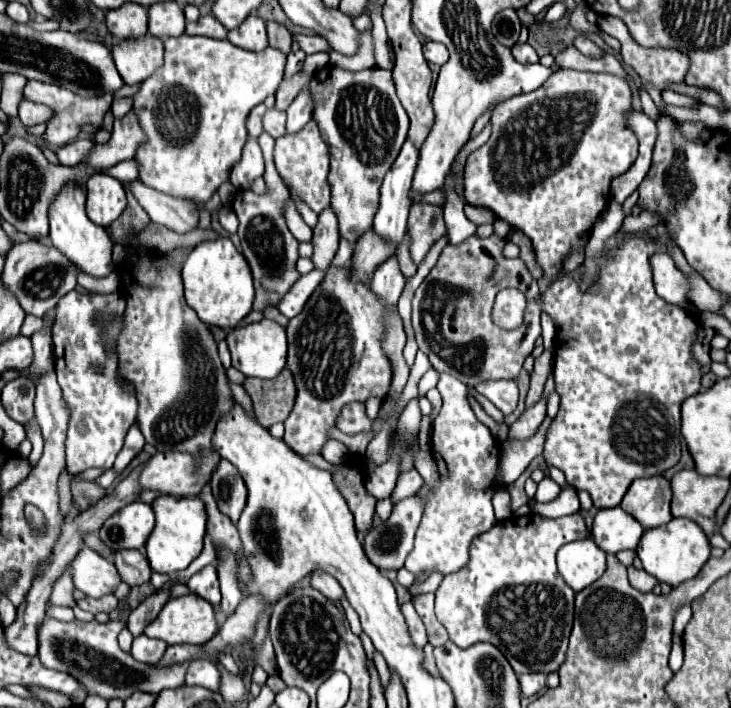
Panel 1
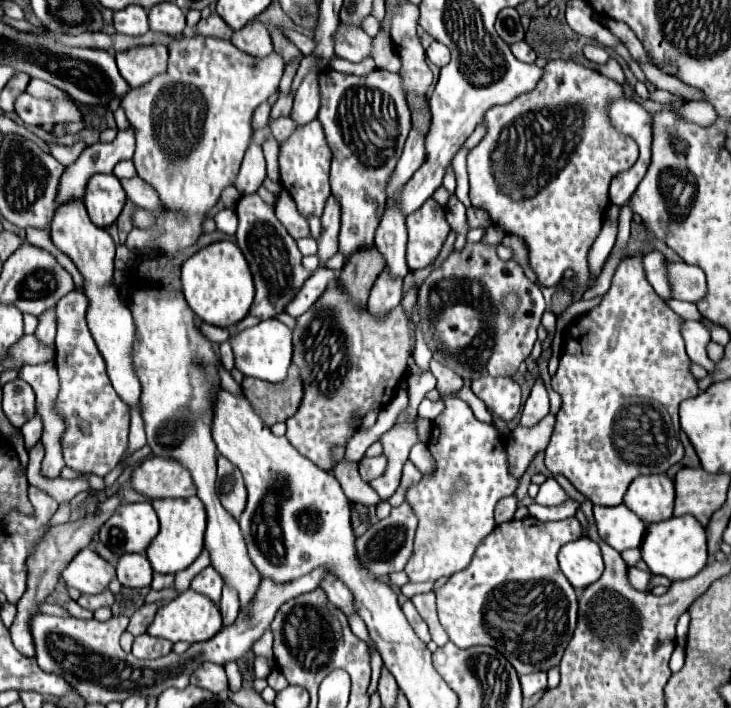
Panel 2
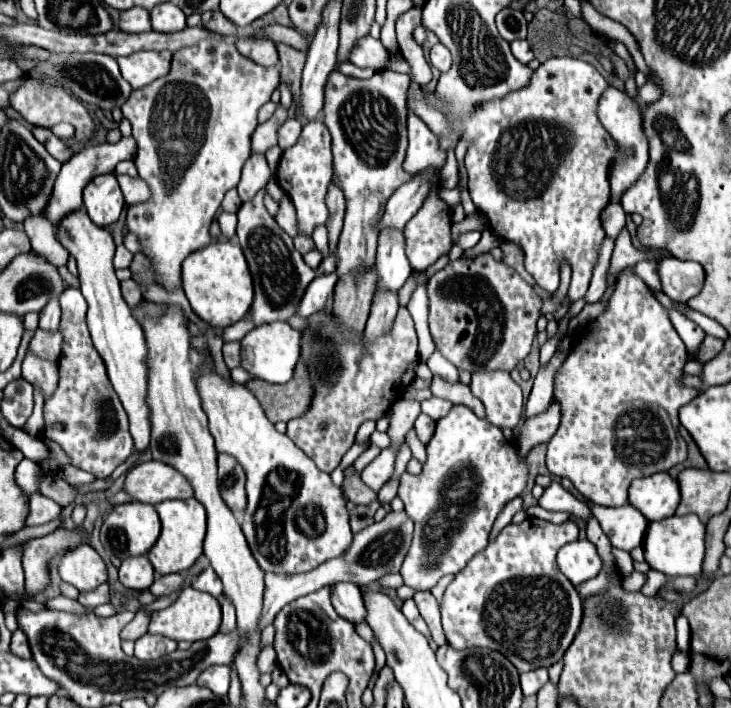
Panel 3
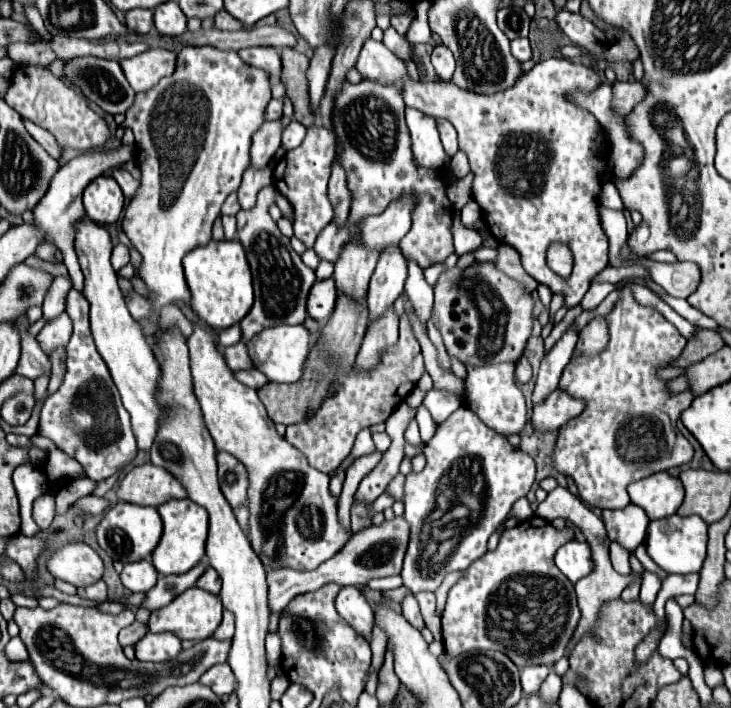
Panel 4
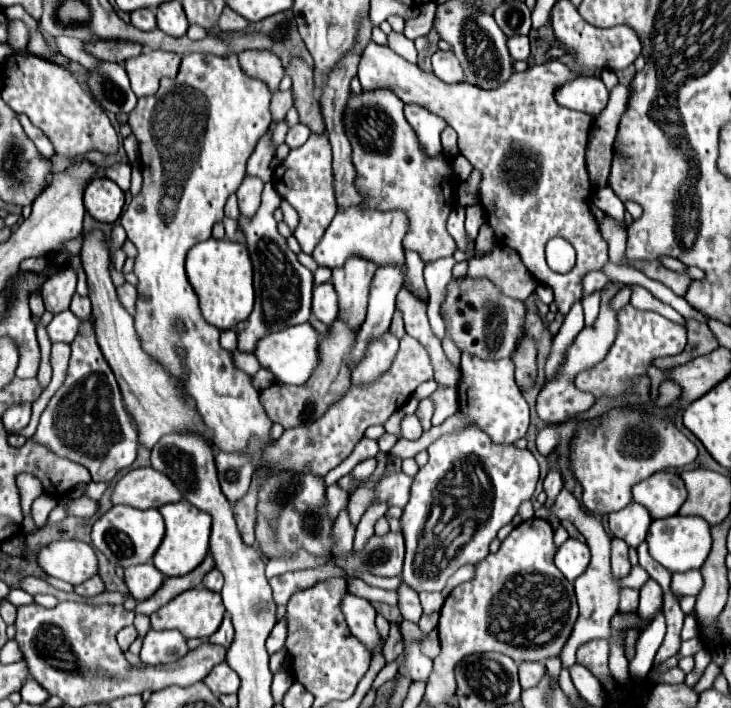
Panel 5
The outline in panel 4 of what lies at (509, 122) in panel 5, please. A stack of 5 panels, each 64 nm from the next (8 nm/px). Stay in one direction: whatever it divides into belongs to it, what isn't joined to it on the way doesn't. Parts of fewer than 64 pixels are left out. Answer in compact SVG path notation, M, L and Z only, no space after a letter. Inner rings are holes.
M368 40L362 46L360 58L356 62L356 70L362 74L364 80L374 82L404 82L404 102L406 106L418 108L424 114L434 118L444 118L452 122L458 132L460 150L466 152L470 170L474 172L472 194L474 200L484 210L484 220L492 232L492 236L500 244L508 244L518 250L522 258L524 270L540 284L548 286L554 294L564 296L564 308L574 308L584 298L586 290L590 288L590 280L608 266L608 238L602 232L600 216L598 216L598 192L600 180L598 172L604 160L596 158L596 140L600 138L600 124L598 120L570 104L566 94L572 90L594 90L600 84L598 74L592 68L582 64L574 64L566 58L548 58L538 62L530 72L526 72L514 86L508 90L500 90L496 94L476 94L472 90L460 90L460 86L444 80L426 80L422 76L412 78L408 66L402 58L392 54L382 42ZM552 242L564 242L570 246L574 254L574 270L568 278L558 276L546 264L546 248Z

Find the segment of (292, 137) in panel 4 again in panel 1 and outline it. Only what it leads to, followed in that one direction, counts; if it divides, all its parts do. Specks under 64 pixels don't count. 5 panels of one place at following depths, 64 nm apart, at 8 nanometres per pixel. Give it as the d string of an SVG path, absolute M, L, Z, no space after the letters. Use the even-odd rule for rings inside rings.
M268 110L268 114L264 116L264 130L274 138L284 136L286 134L286 114L278 110Z

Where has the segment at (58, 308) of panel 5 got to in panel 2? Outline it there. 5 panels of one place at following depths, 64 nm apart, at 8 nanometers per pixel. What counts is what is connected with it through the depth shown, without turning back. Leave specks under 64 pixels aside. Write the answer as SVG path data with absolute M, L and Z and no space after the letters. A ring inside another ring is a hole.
M50 308L38 316L36 336L40 338L40 342L44 342L48 346L54 342L54 336L56 336L56 310L54 308Z

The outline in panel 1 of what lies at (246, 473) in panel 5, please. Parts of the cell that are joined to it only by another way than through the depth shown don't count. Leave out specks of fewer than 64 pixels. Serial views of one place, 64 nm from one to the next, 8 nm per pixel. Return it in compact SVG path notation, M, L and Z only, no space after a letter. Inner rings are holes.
M224 458L218 462L218 468L212 474L212 492L218 508L224 510L232 522L238 522L246 506L246 484L238 470Z

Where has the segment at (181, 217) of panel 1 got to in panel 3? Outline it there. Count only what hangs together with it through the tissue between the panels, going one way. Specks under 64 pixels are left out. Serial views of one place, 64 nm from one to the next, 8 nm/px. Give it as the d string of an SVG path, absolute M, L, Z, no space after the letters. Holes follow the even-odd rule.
M116 174L118 184L122 188L122 194L126 198L128 204L136 204L136 202L146 202L148 200L148 186L142 178L132 178L132 176L124 176L124 174Z

